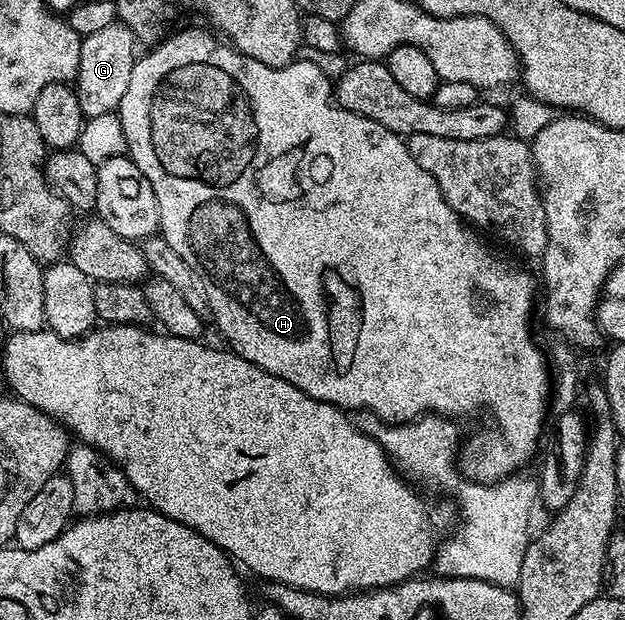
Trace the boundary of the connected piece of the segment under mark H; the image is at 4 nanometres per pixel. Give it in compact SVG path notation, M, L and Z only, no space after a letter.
M206 27L203 28L187 28L184 32L172 31L170 35L160 40L150 50L144 51L147 53L144 56L142 53L136 59L133 74L129 74L129 87L125 89L125 98L121 98L117 111L121 130L125 134L125 142L127 143L126 155L130 156L137 166L137 170L141 170L141 174L145 174L145 178L149 178L149 186L153 186L153 194L157 198L161 234L165 238L165 242L169 242L169 246L173 246L173 250L177 250L177 254L181 254L181 258L185 258L185 262L189 262L189 266L193 266L193 270L201 278L201 283L205 286L205 294L209 298L211 320L219 327L220 334L227 339L226 347L241 358L253 362L263 372L273 374L277 378L297 386L297 390L309 394L309 398L329 402L344 410L366 410L390 424L406 424L408 420L413 420L416 416L424 414L460 418L459 416L471 416L474 412L488 412L495 419L495 429L492 432L483 432L473 437L468 444L466 441L462 445L462 475L477 484L495 484L507 476L514 476L520 470L526 469L523 467L530 462L531 455L534 454L535 447L539 444L539 435L543 432L543 419L547 416L547 404L549 408L549 397L553 392L553 376L550 371L547 373L547 360L543 357L542 350L535 345L534 338L531 337L531 307L535 304L536 281L535 284L531 281L531 276L525 269L518 268L517 265L510 264L509 261L495 256L494 250L482 240L484 237L462 216L456 214L453 206L449 206L449 202L441 194L433 174L429 174L425 170L421 170L421 166L417 166L417 162L409 154L407 141L404 137L393 134L393 130L385 130L385 126L381 126L381 122L373 122L373 118L353 114L334 103L332 77L327 77L313 61L296 58L283 68L270 68L265 66L265 62L257 62L253 58L242 56L230 44L220 39L214 31L208 30Z

